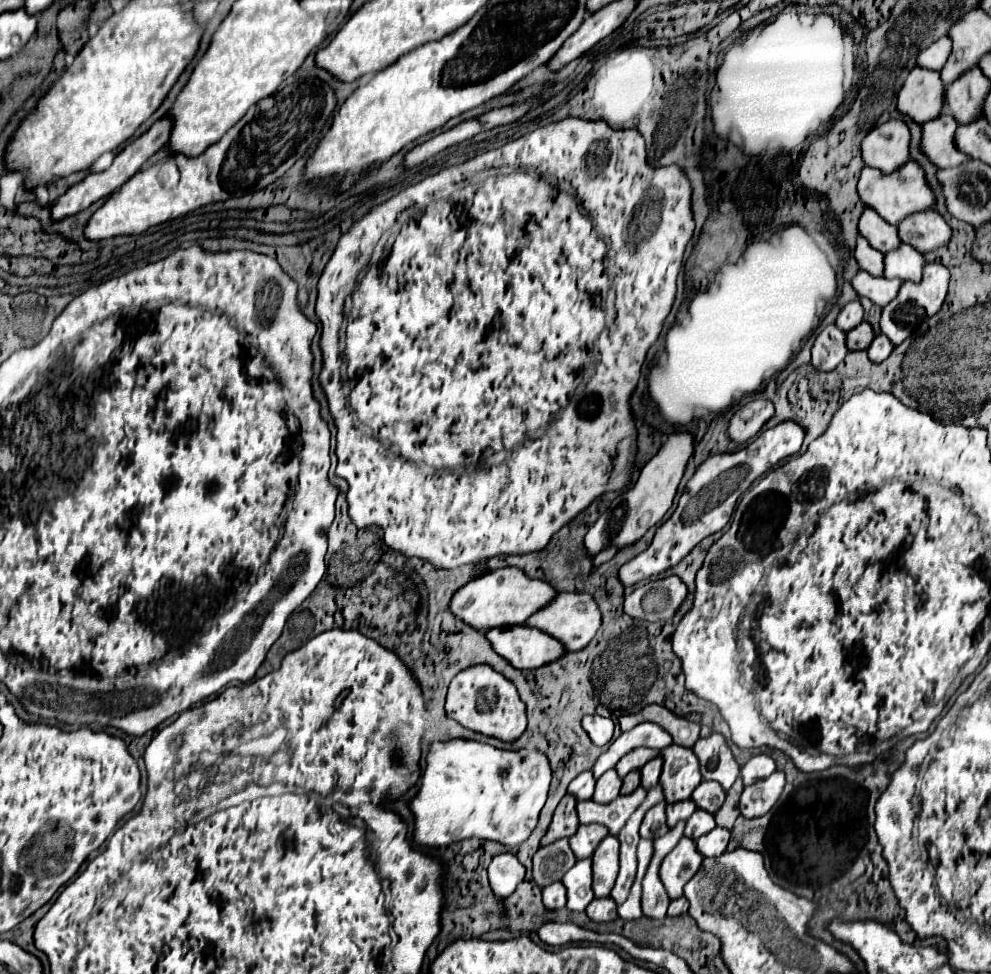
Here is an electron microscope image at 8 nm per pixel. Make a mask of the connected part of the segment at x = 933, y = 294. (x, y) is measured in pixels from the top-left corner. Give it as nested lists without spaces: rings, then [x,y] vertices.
[[[927,263],[923,267],[923,279],[919,283],[911,283],[911,281],[905,281],[897,293],[897,297],[883,307],[881,311],[881,333],[887,335],[891,339],[893,345],[899,345],[903,343],[907,337],[911,337],[919,325],[933,317],[941,305],[943,305],[943,299],[947,295],[947,285],[949,285],[949,269],[943,267],[941,263]]]

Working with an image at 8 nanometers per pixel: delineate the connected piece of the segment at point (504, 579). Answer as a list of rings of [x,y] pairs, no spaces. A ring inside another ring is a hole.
[[[503,567],[489,571],[465,587],[461,587],[451,601],[451,611],[465,623],[469,623],[475,629],[486,630],[494,627],[507,627],[507,625],[523,625],[529,615],[541,611],[549,599],[553,599],[557,591],[541,579],[531,579],[527,577],[521,569],[517,567]]]

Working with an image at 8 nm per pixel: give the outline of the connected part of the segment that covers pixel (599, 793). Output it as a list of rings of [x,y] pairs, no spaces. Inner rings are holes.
[[[609,769],[607,773],[603,773],[597,779],[595,785],[595,793],[593,793],[593,801],[595,803],[609,803],[613,799],[619,797],[619,789],[621,789],[621,777],[617,777],[615,769]]]

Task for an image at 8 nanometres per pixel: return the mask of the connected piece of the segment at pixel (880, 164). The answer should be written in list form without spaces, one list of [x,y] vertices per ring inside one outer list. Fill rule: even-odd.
[[[887,121],[875,127],[861,143],[863,161],[881,173],[893,173],[909,161],[909,129],[903,121]]]

